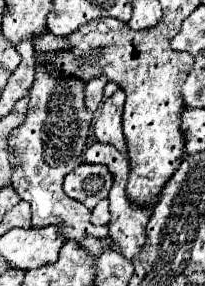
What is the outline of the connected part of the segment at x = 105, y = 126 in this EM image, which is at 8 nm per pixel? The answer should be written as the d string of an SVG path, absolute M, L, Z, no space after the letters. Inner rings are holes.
M119 89L115 91L101 107L101 113L95 121L95 137L101 143L111 143L115 145L123 155L127 155L125 147L125 137L121 131L121 115L123 115L123 103L125 103L125 93Z

